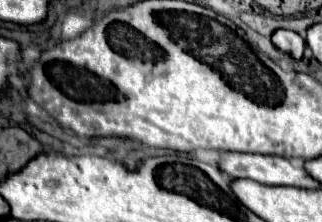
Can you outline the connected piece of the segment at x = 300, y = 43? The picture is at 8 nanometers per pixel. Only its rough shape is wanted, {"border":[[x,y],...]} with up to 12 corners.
{"border":[[291,30],[273,32],[275,48],[301,60],[305,40]]}

